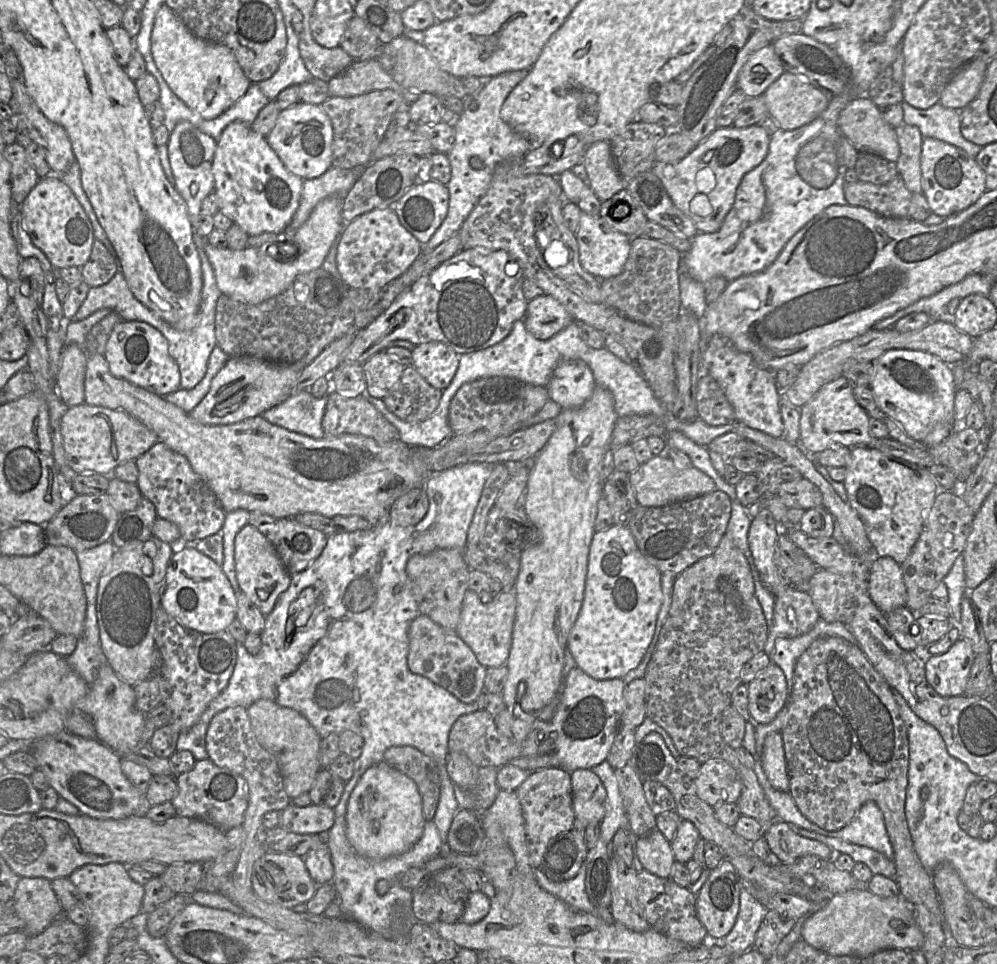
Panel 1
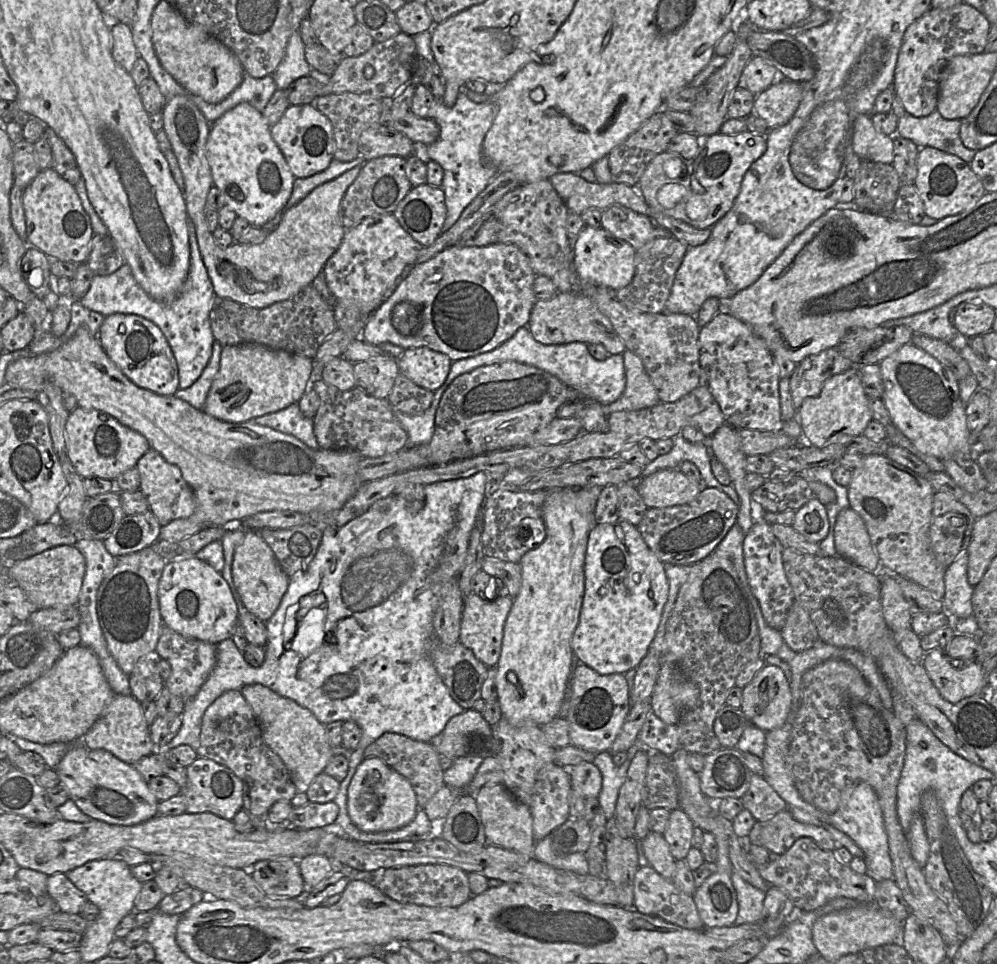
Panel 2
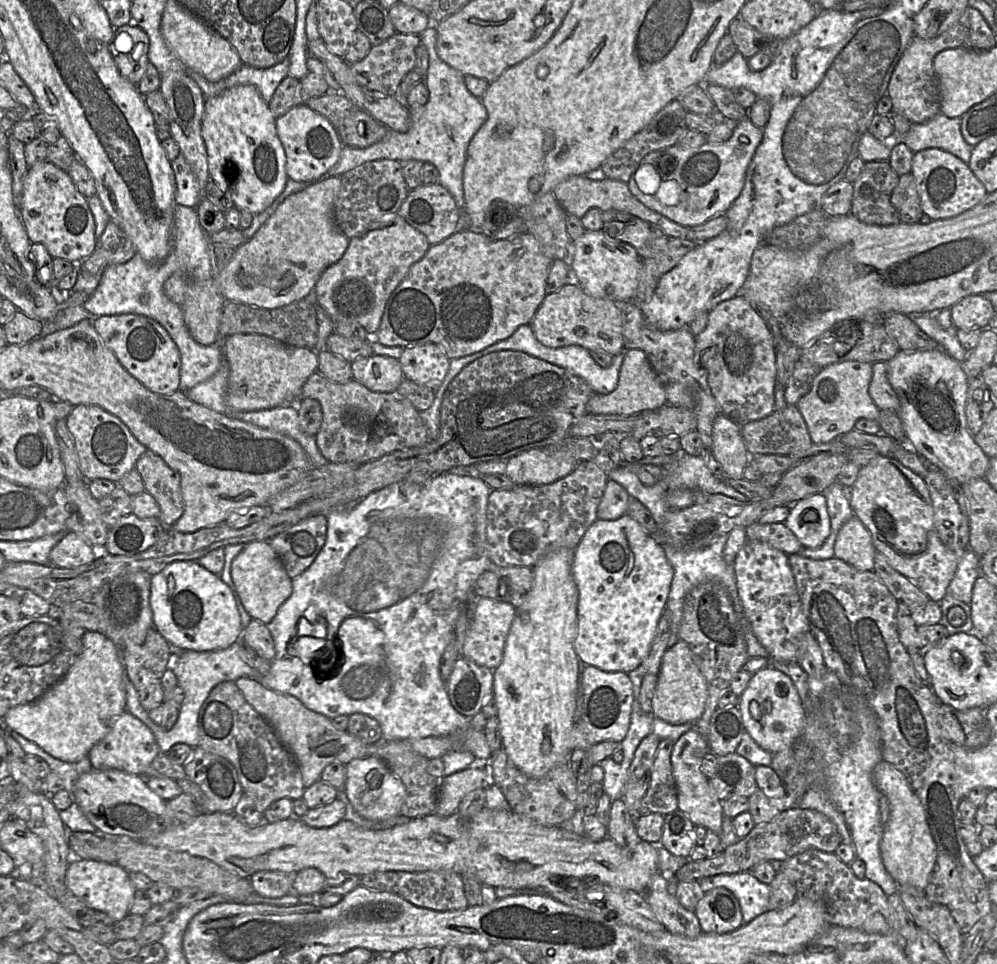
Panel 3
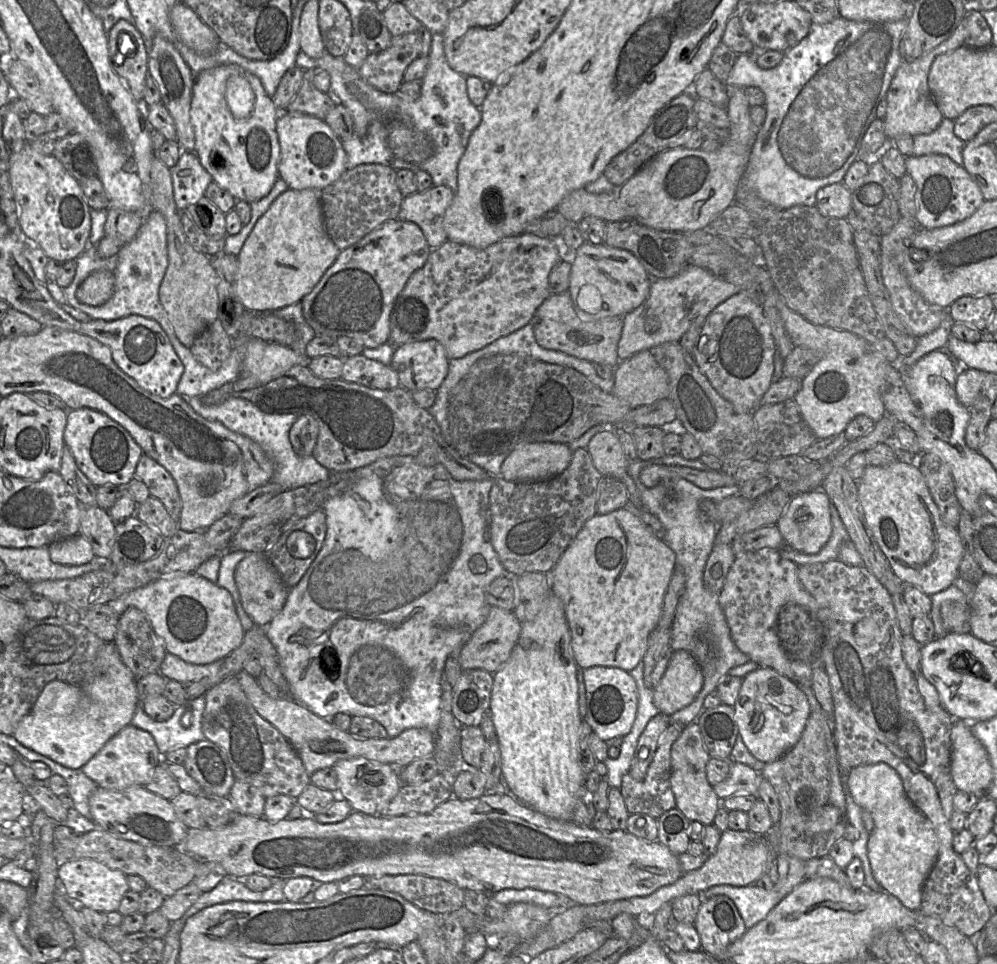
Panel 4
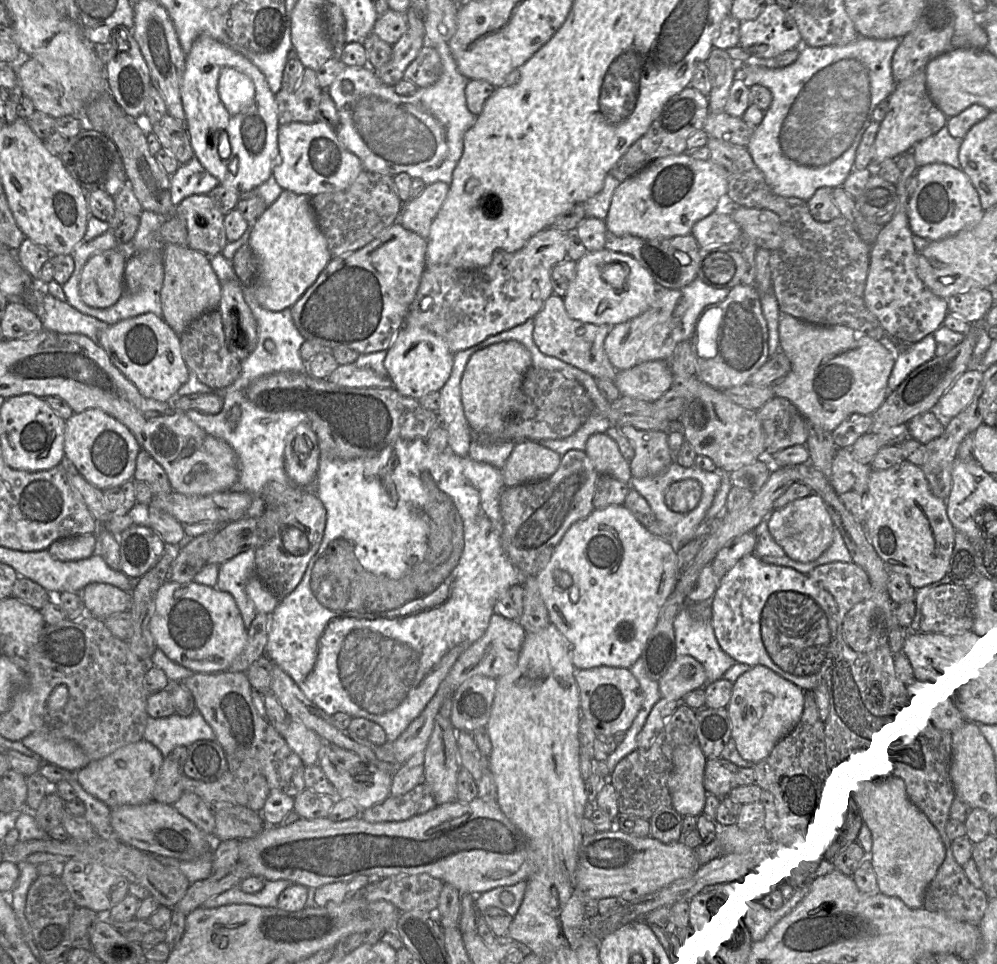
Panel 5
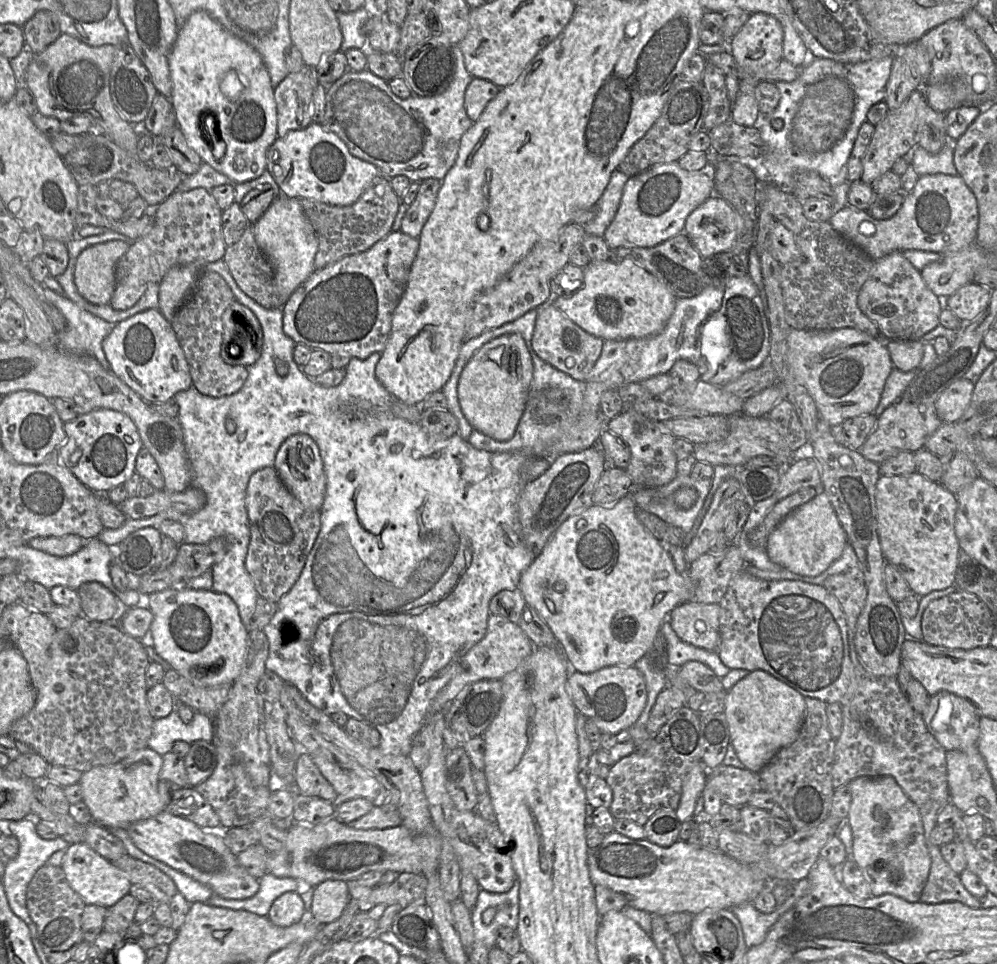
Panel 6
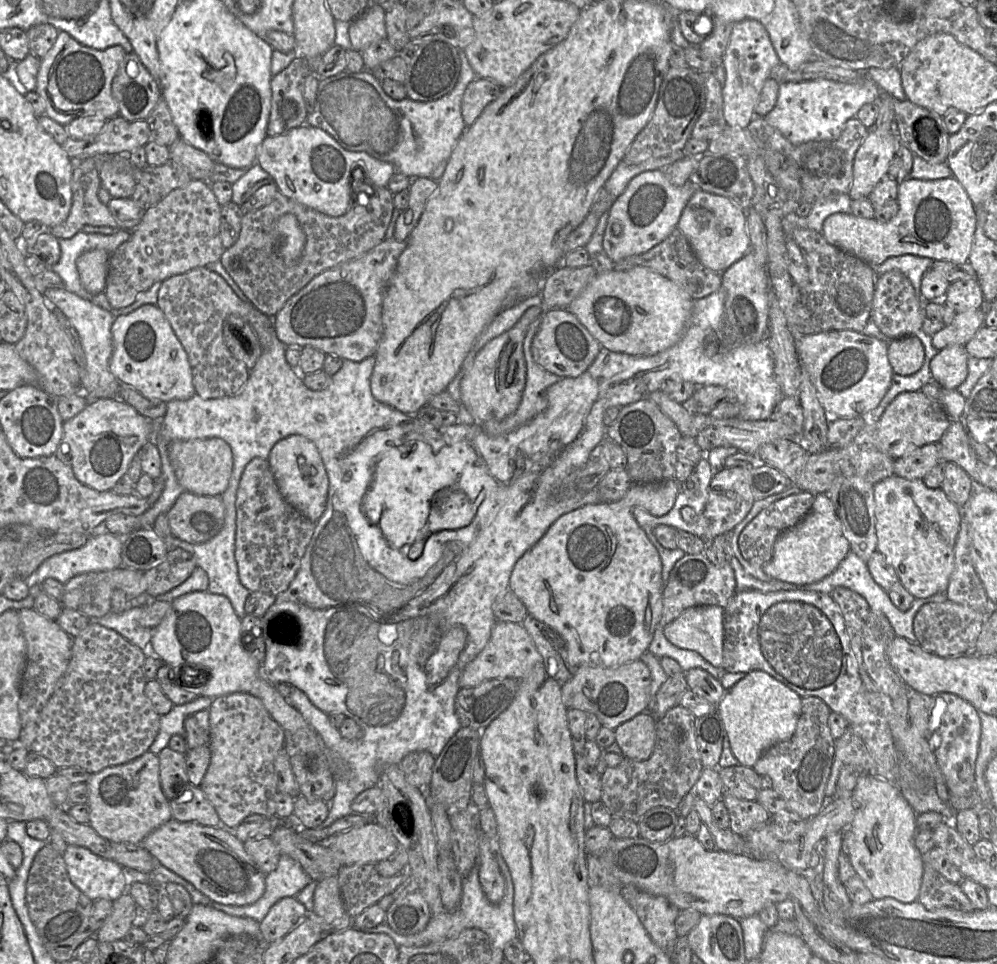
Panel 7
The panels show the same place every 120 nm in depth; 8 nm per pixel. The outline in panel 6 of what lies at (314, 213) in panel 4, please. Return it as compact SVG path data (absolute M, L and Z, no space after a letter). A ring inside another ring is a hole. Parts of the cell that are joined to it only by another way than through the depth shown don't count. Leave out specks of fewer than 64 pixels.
M277 196L253 223L255 241L271 263L276 291L284 303L314 272L314 257L318 248L315 231L303 211L300 199L305 198Z

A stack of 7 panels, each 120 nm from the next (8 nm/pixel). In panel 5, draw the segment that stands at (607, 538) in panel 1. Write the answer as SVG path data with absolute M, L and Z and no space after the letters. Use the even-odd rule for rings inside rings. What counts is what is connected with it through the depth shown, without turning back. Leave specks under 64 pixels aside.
M610 505L603 509L594 509L589 516L574 523L564 534L561 541L554 548L547 565L536 574L540 595L546 605L550 623L563 635L570 646L570 659L576 669L590 669L599 666L631 668L646 646L652 633L659 612L667 598L674 591L679 576L676 572L677 552L668 542L657 538L648 531L624 505Z

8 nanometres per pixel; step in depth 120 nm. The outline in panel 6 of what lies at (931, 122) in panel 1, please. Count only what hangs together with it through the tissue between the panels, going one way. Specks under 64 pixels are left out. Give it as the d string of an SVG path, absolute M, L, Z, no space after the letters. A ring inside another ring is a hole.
M949 142L939 153L931 154L916 146L910 154L910 162L919 176L931 174L958 175L954 165L954 143Z

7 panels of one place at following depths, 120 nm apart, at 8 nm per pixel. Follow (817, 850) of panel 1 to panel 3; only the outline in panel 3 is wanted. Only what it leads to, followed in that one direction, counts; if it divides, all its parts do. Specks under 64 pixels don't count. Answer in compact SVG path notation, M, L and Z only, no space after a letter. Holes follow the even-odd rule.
M797 806L787 807L772 821L755 825L744 838L724 848L716 857L688 861L672 875L677 881L699 881L702 878L719 874L750 871L754 865L761 861L778 860L783 862L809 849L833 853L841 843L842 838L836 824L823 813Z

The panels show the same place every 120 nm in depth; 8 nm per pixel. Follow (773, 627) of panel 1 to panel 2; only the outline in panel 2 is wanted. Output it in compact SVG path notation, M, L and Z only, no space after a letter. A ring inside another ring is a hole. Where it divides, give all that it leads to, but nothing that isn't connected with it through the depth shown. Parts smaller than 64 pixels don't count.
M797 601L788 611L781 635L784 643L795 652L808 650L819 640L817 629L809 613Z

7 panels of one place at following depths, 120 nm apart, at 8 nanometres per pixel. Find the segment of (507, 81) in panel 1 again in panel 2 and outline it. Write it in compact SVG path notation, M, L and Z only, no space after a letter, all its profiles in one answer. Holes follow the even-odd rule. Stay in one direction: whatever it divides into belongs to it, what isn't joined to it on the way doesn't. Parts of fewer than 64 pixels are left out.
M464 91L458 94L452 107L447 107L443 100L436 99L436 103L428 112L428 118L439 125L439 138L432 144L418 148L426 159L438 162L444 170L441 187L445 193L447 216L442 232L446 232L455 224L464 209L498 174L497 169L484 159L482 152L483 140L497 113L498 106L495 102L475 103Z

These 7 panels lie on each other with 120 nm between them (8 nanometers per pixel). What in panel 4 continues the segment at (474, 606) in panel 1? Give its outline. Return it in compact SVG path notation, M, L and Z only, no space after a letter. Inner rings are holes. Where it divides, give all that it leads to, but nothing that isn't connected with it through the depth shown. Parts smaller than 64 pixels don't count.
M491 606L488 616L460 650L462 670L482 669L494 674L510 657L521 632L521 623L513 611Z

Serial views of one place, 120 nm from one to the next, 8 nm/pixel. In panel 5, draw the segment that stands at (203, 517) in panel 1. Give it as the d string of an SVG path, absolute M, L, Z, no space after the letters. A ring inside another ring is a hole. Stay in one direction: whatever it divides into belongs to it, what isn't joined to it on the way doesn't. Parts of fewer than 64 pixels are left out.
M143 449L137 456L134 479L149 485L154 495L167 495L173 491L165 470Z

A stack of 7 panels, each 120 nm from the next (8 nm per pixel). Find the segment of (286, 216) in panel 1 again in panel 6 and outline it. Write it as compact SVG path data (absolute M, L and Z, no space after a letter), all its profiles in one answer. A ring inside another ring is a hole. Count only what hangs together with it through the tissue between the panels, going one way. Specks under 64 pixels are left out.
M198 10L193 12L178 30L177 39L168 56L168 63L172 80L170 101L175 112L176 126L183 133L188 146L204 163L229 177L232 184L258 178L266 170L266 152L278 137L274 88L261 55L245 41L227 31L206 11ZM229 70L237 71L244 84L243 95L237 101L227 99L219 90L221 77ZM208 117L213 118L217 134L226 145L225 154L220 160L217 160L212 153L213 146L207 132Z

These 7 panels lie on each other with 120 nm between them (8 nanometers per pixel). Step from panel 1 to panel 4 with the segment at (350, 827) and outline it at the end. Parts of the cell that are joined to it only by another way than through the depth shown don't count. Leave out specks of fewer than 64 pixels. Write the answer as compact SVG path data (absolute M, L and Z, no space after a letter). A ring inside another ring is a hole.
M366 758L340 760L333 769L337 776L337 794L346 800L353 811L369 816L379 815L398 794L402 783L398 769Z

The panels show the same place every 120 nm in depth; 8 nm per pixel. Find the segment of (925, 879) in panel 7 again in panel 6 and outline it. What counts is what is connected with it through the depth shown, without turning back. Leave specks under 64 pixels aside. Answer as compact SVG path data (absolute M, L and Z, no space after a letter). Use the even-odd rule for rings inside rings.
M937 846L929 848L929 856L930 869L920 901L928 904L960 902L970 908L979 908L981 899L964 887L960 874L954 872L945 862Z

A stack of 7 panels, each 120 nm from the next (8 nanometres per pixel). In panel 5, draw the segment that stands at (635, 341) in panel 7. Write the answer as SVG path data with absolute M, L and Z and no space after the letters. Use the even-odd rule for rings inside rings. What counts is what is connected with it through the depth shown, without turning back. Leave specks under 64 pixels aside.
M606 248L588 252L577 261L577 274L563 297L567 314L592 324L617 325L645 312L655 300L657 282L631 255Z

